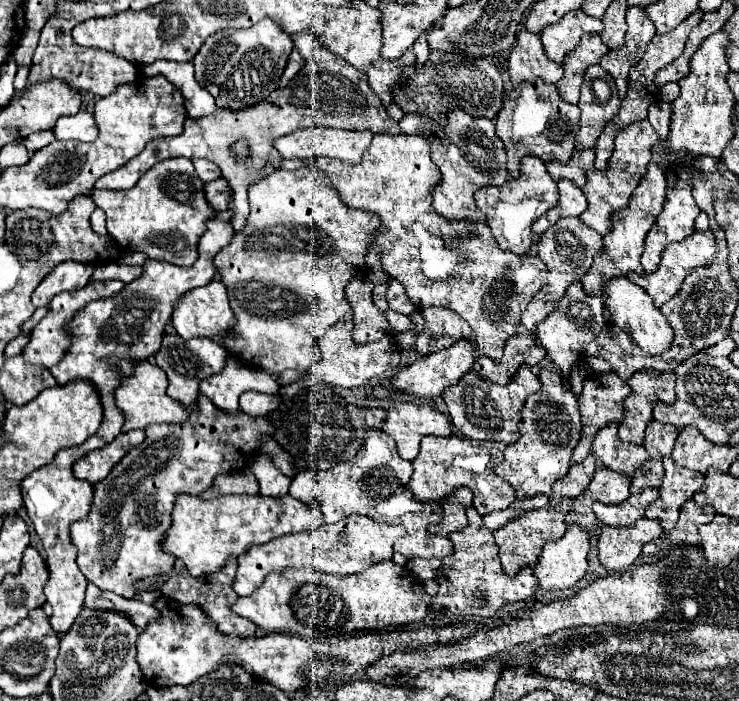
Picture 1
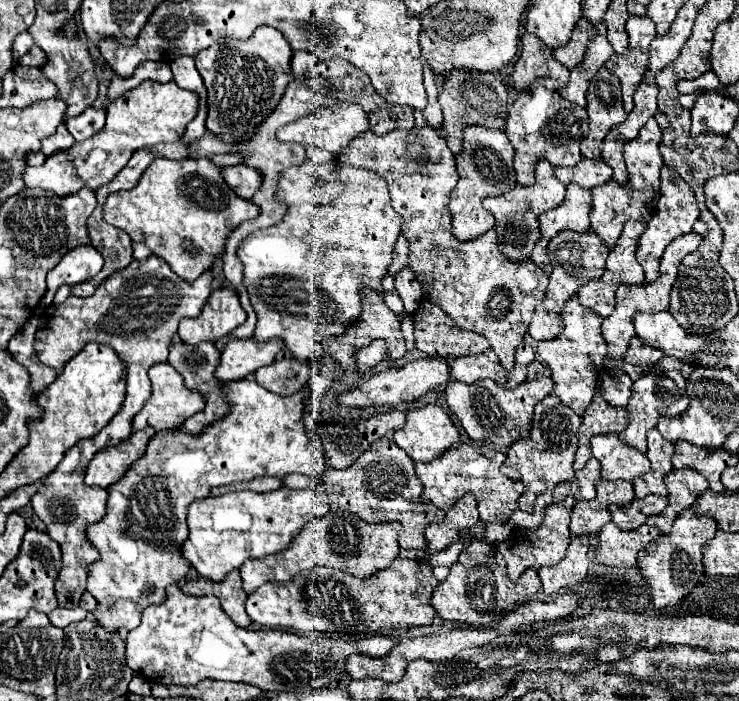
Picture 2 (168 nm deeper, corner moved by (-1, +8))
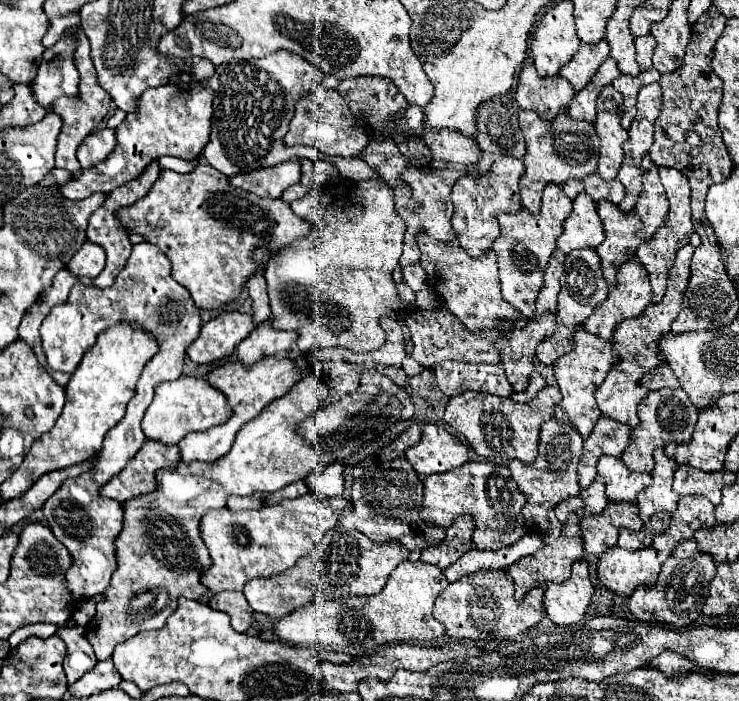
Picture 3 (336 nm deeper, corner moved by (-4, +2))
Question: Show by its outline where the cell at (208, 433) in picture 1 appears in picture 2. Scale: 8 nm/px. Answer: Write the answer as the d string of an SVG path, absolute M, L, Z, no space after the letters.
M319 374L311 376L301 392L295 396L277 396L255 384L251 378L243 378L231 384L225 384L225 398L229 404L229 414L209 424L197 436L181 432L179 428L159 430L147 444L145 454L131 464L131 468L123 474L123 478L111 488L107 488L107 514L99 524L87 526L87 540L99 550L101 558L87 568L87 590L97 598L99 610L95 612L95 620L105 626L109 632L117 630L133 630L141 612L149 604L161 604L165 600L165 588L189 572L189 560L181 554L181 544L187 540L187 506L197 500L209 496L213 486L233 484L241 480L251 480L255 476L285 476L291 472L299 474L321 474L325 470L325 452L323 444L311 444L303 426L303 398L309 394L317 394L319 398L331 386L331 382Z

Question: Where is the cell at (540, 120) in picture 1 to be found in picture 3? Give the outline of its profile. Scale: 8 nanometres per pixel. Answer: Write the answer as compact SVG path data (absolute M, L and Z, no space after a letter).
M568 116L568 132L554 132L554 130L566 130L566 128L556 128L552 122L548 122L544 136L540 136L540 138L528 138L526 136L528 152L522 158L524 166L526 166L526 174L520 180L520 196L522 196L524 208L530 214L538 214L542 190L546 184L558 184L560 186L570 178L574 178L574 180L588 178L590 174L596 172L596 166L598 166L600 138L598 138L592 124L572 120Z

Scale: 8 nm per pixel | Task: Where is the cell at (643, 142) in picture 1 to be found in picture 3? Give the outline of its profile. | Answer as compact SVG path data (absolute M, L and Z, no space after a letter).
M644 156L642 160L642 176L643 190L640 192L640 200L636 204L636 208L628 214L624 214L616 204L612 202L598 202L598 216L604 224L604 232L606 232L606 240L596 248L598 256L600 256L600 268L604 274L604 280L614 286L618 284L616 280L616 272L618 268L628 262L630 258L636 256L636 248L646 242L648 238L654 236L654 232L658 230L658 226L662 226L662 222L666 220L668 214L668 200L664 194L664 186L660 182L659 169L650 162L648 156Z

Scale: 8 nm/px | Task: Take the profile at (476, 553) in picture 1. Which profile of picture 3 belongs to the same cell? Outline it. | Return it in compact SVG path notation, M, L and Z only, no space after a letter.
M480 570L464 576L438 596L434 604L434 618L446 626L446 634L454 640L486 644L492 640L516 640L518 634L536 626L544 616L542 588L530 590L522 602L514 600L514 580L508 570Z

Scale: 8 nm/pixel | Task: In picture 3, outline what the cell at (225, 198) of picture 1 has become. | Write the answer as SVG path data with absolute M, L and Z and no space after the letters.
M288 160L272 168L260 168L252 172L242 172L230 178L230 184L262 198L280 198L282 192L300 180L302 164L300 160Z

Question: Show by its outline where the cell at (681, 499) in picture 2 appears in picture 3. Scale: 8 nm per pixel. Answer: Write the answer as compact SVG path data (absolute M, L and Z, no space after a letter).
M686 496L680 498L678 510L672 514L672 524L664 534L658 534L652 546L658 550L658 560L666 562L666 558L674 552L674 546L682 540L692 540L696 530L714 528L714 506L706 502L702 496Z

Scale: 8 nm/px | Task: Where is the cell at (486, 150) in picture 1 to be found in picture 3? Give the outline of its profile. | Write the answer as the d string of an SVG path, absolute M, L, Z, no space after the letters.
M506 156L504 160L498 160L490 168L488 174L484 174L484 176L468 174L454 184L454 188L452 188L452 202L454 202L452 226L456 230L456 238L458 238L460 246L472 258L478 258L486 250L490 250L492 242L498 238L498 234L500 234L500 228L498 228L498 222L496 222L498 212L518 212L518 210L522 210L518 182L520 182L524 172L526 172L526 168L524 168L522 160Z

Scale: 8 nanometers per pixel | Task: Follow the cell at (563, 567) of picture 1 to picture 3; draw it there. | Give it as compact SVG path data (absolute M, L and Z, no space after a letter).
M576 562L572 576L562 584L548 584L544 590L546 616L558 626L570 626L582 620L590 606L594 586L588 578L588 564Z

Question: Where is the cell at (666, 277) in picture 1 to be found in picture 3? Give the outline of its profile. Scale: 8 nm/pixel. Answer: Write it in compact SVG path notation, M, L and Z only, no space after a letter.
M686 244L684 248L678 250L674 266L670 270L668 290L666 290L666 296L664 296L664 300L660 304L650 304L640 318L630 318L630 320L618 324L616 334L614 334L614 354L618 354L618 364L614 366L614 370L610 370L610 374L604 380L604 384L596 392L598 408L602 410L602 414L606 418L612 418L616 422L628 424L630 428L638 426L636 408L642 402L642 398L646 396L646 392L650 392L650 390L646 390L642 386L642 378L646 374L650 374L660 364L658 340L662 338L662 334L670 332L672 322L676 320L676 316L682 310L684 292L686 292L686 286L688 286L688 280L690 280L692 254L694 254L694 246L692 244Z

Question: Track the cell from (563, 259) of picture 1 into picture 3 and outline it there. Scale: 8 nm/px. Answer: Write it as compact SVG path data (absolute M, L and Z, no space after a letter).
M584 248L584 250L574 250L572 254L566 256L564 262L564 272L566 276L562 276L562 290L558 296L558 312L556 312L556 320L558 320L558 330L554 336L550 336L548 340L538 344L536 350L536 358L546 364L552 366L562 354L572 350L572 342L574 342L574 330L578 326L584 324L584 320L594 314L594 310L608 298L608 284L602 278L602 270L600 270L600 258L596 254L594 248Z

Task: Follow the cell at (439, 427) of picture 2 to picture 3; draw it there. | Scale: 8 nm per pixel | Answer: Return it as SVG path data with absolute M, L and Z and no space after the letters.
M424 424L422 440L406 450L406 460L412 464L416 474L424 478L462 466L468 460L468 448L442 426Z

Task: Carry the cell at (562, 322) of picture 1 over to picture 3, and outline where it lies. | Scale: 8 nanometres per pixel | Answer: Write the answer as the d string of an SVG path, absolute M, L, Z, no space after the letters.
M578 328L574 334L574 350L564 354L562 358L558 358L554 362L554 376L556 382L562 390L562 402L556 406L556 414L554 418L562 424L570 424L574 426L574 430L578 430L578 434L582 438L590 436L594 424L598 422L598 418L602 416L600 408L596 406L596 390L602 386L606 374L610 372L610 368L618 362L616 354L612 352L612 342L606 342L594 334L584 332L584 328Z

